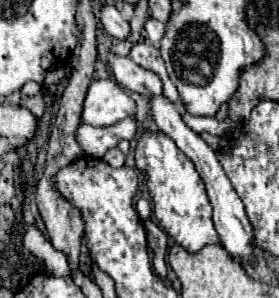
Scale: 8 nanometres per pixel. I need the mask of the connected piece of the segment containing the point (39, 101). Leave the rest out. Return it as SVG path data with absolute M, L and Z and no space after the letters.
M40 91L38 95L34 95L34 97L28 97L26 101L20 101L18 105L20 107L26 107L28 111L32 111L32 115L36 117L36 121L40 121L42 119L42 115L44 115L44 91Z

